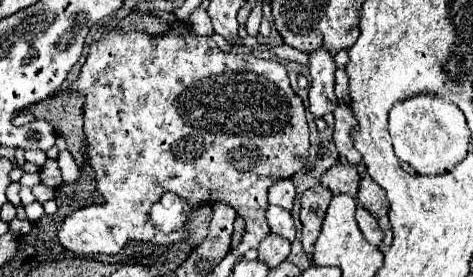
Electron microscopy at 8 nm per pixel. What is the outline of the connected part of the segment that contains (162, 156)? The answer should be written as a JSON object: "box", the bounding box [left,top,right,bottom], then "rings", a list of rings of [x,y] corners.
{"box":[58,23,308,255],"rings":[[[174,23],[164,35],[148,35],[146,31],[108,31],[104,39],[96,41],[90,45],[90,53],[88,59],[80,71],[80,77],[70,83],[72,91],[80,91],[86,95],[86,105],[84,105],[84,135],[88,139],[88,157],[90,157],[90,165],[96,171],[96,181],[98,181],[98,191],[102,193],[102,197],[106,199],[104,205],[100,207],[88,207],[88,209],[78,209],[78,213],[72,213],[64,219],[60,231],[58,231],[58,239],[60,243],[72,251],[72,253],[80,253],[80,255],[88,255],[88,253],[104,253],[104,255],[116,255],[124,243],[128,239],[138,239],[138,241],[152,241],[156,245],[170,245],[170,243],[178,243],[182,239],[186,239],[186,229],[180,231],[172,231],[168,235],[160,233],[152,223],[150,223],[150,205],[154,201],[158,201],[162,197],[162,193],[166,191],[174,191],[178,197],[188,199],[190,205],[198,205],[198,203],[214,203],[214,201],[222,201],[226,205],[230,205],[238,215],[244,217],[246,223],[246,233],[242,239],[242,245],[238,249],[256,249],[258,243],[270,233],[268,221],[266,221],[266,207],[268,207],[268,187],[284,177],[292,177],[294,173],[298,173],[306,159],[308,159],[308,123],[304,117],[304,105],[302,99],[292,91],[290,81],[288,81],[288,73],[286,69],[278,63],[278,61],[264,61],[254,57],[252,53],[226,53],[220,51],[214,39],[210,36],[196,35],[192,31],[192,27],[188,23]]]}

